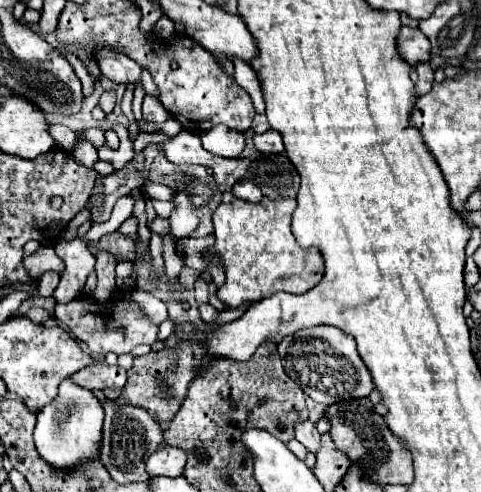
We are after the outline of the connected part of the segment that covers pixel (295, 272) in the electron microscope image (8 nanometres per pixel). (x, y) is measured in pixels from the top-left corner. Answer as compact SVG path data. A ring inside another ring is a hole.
M233 199L221 203L213 213L215 245L213 253L221 255L227 281L217 289L217 297L229 305L239 307L243 303L255 303L273 293L307 293L325 275L325 263L317 247L303 249L291 233L291 215L295 211L295 199L269 199L259 203Z

